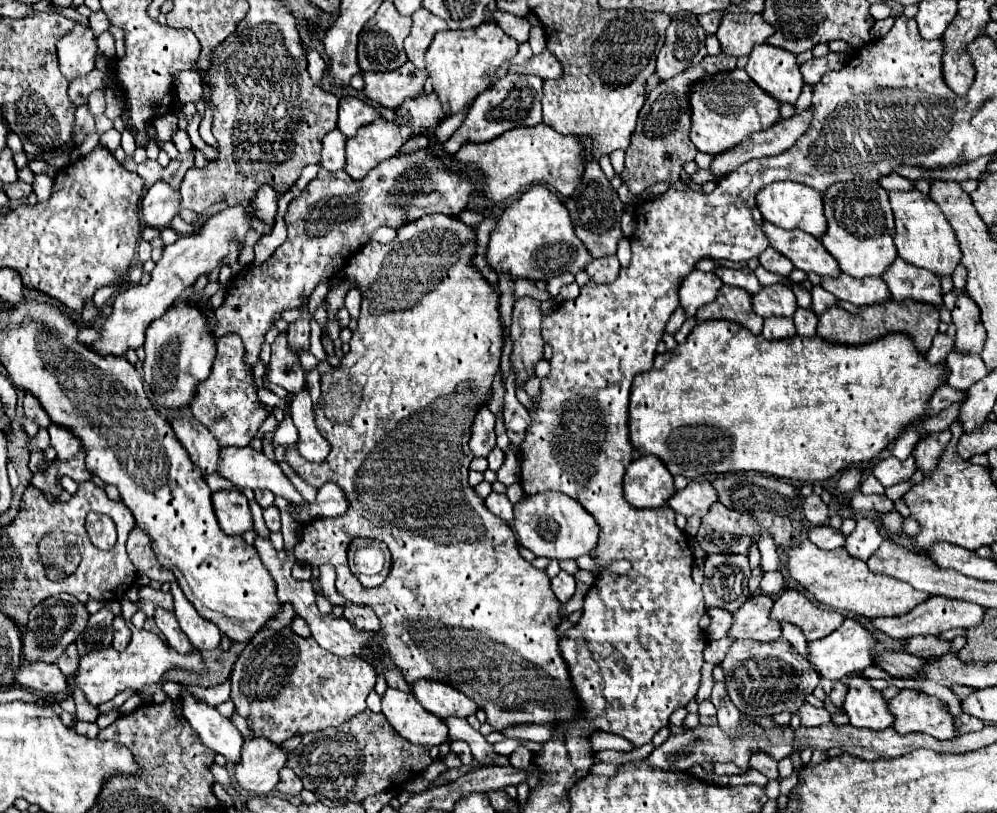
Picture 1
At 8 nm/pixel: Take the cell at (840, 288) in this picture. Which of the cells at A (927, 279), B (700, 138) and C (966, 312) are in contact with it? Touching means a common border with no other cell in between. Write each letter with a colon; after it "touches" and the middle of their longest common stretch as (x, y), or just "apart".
A: touches (886, 286)
B: apart
C: apart

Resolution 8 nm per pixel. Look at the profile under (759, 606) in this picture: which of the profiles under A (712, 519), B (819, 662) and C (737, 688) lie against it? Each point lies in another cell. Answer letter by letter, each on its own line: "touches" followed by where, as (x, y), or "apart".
A: apart
B: apart
C: touches (756, 640)

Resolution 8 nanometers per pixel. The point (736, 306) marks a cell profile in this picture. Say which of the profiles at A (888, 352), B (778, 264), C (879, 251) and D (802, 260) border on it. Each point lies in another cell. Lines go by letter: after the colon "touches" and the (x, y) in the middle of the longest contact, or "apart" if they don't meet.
A: touches (732, 321)
B: apart
C: apart
D: apart

